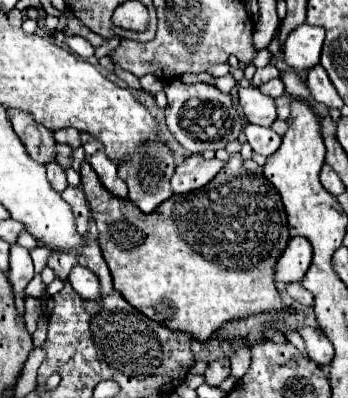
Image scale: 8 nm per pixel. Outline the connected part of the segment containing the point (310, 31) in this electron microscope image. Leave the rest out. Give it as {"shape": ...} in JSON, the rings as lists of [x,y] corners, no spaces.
{"shape":[[[302,24],[284,44],[284,60],[294,70],[310,70],[320,62],[320,50],[324,42],[324,30],[320,26]]]}

